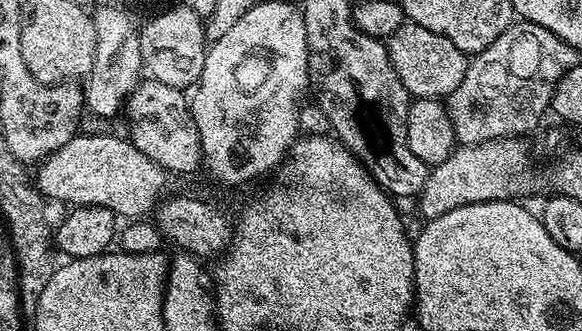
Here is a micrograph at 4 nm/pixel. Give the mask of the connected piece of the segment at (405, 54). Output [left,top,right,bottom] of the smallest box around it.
[386,22,469,100]

